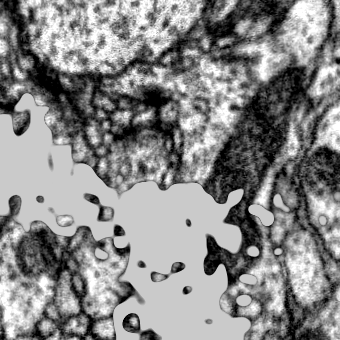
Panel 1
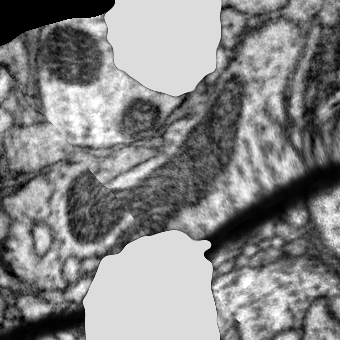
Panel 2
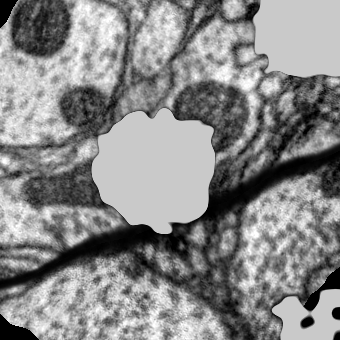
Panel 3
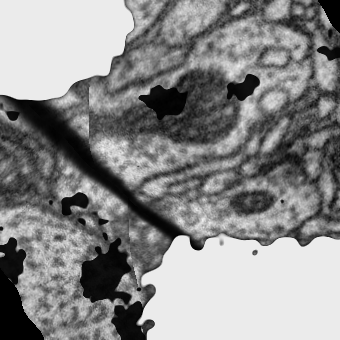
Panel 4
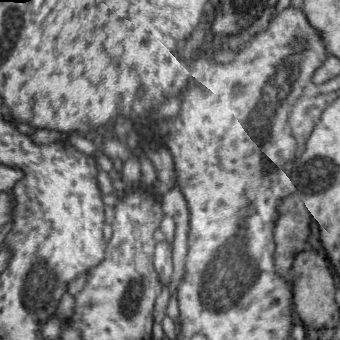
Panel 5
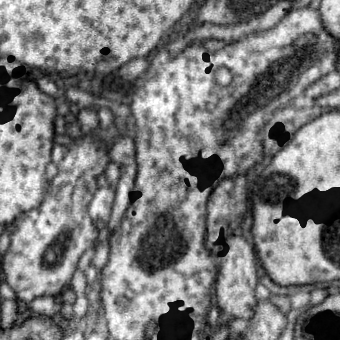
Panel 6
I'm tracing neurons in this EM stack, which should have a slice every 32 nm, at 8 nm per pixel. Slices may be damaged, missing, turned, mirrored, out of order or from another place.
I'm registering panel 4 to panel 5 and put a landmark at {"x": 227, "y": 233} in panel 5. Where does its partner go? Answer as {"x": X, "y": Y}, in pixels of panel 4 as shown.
{"x": 157, "y": 133}

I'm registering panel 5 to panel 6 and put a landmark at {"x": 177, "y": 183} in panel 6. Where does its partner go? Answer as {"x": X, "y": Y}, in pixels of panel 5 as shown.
{"x": 235, "y": 213}

